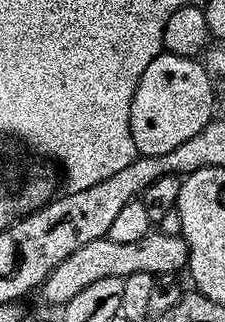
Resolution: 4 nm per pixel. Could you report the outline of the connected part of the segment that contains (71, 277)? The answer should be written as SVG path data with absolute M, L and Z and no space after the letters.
M157 229L151 230L149 235L140 237L140 241L112 241L109 237L88 241L88 245L76 249L72 257L64 257L56 269L44 280L40 288L50 303L65 305L80 293L80 289L88 289L95 281L104 281L104 277L116 277L123 280L132 273L148 273L152 276L177 276L178 270L185 268L190 261L190 249L181 235L166 235Z

